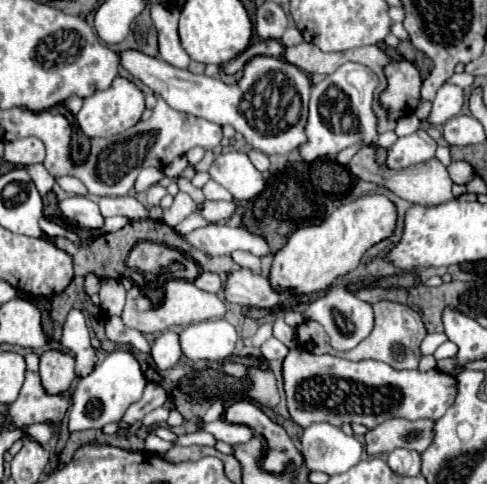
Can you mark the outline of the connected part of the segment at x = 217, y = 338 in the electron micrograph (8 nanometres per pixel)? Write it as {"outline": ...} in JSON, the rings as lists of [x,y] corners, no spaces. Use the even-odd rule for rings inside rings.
{"outline":[[[205,320],[181,330],[181,348],[189,360],[225,360],[233,354],[237,332],[227,320]]]}

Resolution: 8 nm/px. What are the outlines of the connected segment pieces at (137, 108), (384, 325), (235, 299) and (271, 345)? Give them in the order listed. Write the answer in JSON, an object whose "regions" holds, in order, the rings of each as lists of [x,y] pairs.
{"regions":[[[[117,76],[107,90],[97,90],[95,94],[83,98],[83,106],[75,118],[77,118],[77,124],[85,136],[107,138],[107,136],[125,132],[127,128],[135,126],[139,122],[143,110],[145,110],[143,92],[129,78]]],[[[377,302],[373,306],[375,310],[375,328],[371,332],[371,336],[367,336],[367,340],[363,340],[357,348],[349,350],[349,352],[339,352],[341,358],[347,360],[381,360],[391,364],[397,370],[403,368],[417,368],[419,360],[421,360],[421,342],[427,336],[427,328],[419,316],[419,312],[415,312],[413,308],[399,304],[399,302]]],[[[247,268],[229,274],[225,284],[225,298],[233,304],[267,308],[267,310],[281,304],[281,294],[271,288],[269,280],[253,274]]],[[[269,338],[269,340],[261,346],[261,352],[263,352],[263,356],[265,356],[267,360],[283,360],[283,358],[287,356],[289,348],[287,348],[283,342],[279,342],[277,338]]]]}

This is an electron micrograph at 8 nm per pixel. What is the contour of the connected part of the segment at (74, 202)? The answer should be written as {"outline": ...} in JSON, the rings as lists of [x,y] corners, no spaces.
{"outline":[[[67,198],[59,202],[59,208],[67,218],[75,220],[83,228],[89,230],[103,228],[103,216],[99,212],[97,202],[91,198]]]}

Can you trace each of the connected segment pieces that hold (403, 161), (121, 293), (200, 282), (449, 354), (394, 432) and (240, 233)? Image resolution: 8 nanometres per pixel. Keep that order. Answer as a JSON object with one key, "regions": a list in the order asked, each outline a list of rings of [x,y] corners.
{"regions":[[[[421,128],[409,136],[399,138],[389,148],[387,166],[393,170],[401,170],[413,164],[421,164],[435,158],[435,150],[437,150],[437,142]]],[[[103,280],[101,284],[101,310],[109,316],[119,316],[125,306],[125,288],[119,280]]],[[[203,272],[195,280],[195,286],[201,288],[201,290],[205,290],[205,292],[213,292],[213,294],[217,294],[217,292],[223,290],[223,282],[221,282],[219,274],[211,274],[211,272]]],[[[445,342],[445,344],[441,344],[437,350],[435,350],[435,358],[437,360],[443,360],[443,358],[455,358],[455,354],[457,354],[457,346],[453,344],[453,342]]],[[[391,418],[365,434],[365,448],[369,456],[385,454],[395,448],[409,448],[423,452],[433,442],[433,420],[405,420]]],[[[211,224],[187,234],[185,238],[209,256],[231,256],[235,250],[249,252],[259,258],[271,254],[263,236],[251,234],[247,228],[233,228],[227,224]]]]}

